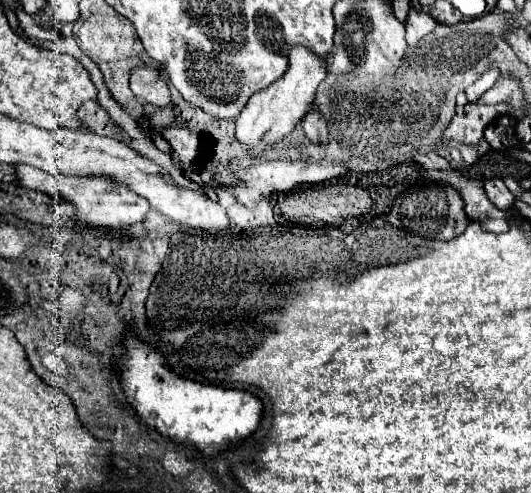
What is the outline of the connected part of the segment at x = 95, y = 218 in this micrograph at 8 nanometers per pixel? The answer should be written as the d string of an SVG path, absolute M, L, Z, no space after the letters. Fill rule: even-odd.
M16 166L18 182L26 188L36 192L46 192L54 198L66 198L76 206L76 220L84 224L94 226L106 226L106 228L128 228L132 224L138 224L144 220L146 212L150 210L148 201L124 185L110 182L106 178L78 178L78 176L52 176L42 170L36 170L32 166ZM34 182L34 186L30 186Z

